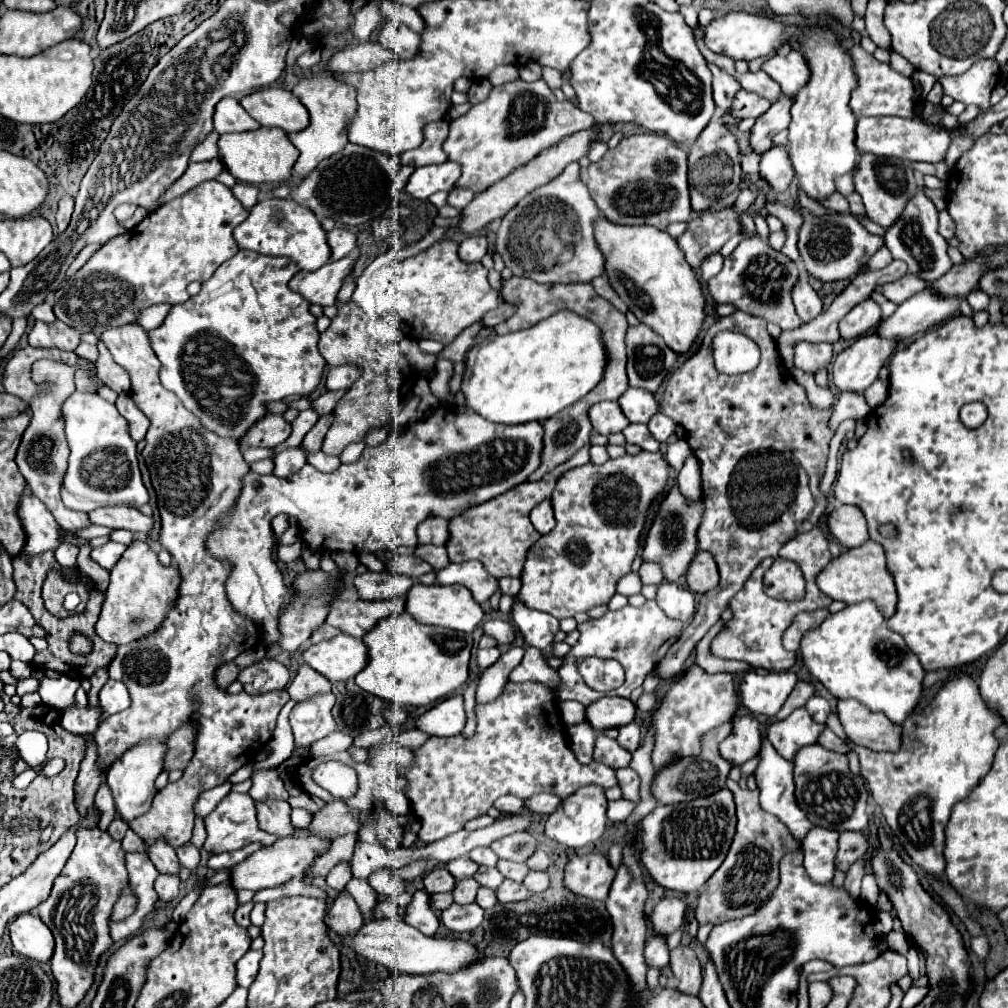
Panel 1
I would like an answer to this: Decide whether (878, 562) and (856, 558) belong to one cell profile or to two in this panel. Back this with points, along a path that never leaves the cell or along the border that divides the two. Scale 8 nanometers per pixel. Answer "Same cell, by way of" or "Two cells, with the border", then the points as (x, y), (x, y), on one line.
Same cell, by way of (865, 564)

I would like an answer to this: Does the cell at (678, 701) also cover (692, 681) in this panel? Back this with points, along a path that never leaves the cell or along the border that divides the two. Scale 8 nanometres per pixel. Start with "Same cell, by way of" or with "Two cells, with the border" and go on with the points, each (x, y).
Same cell, by way of (683, 691)

